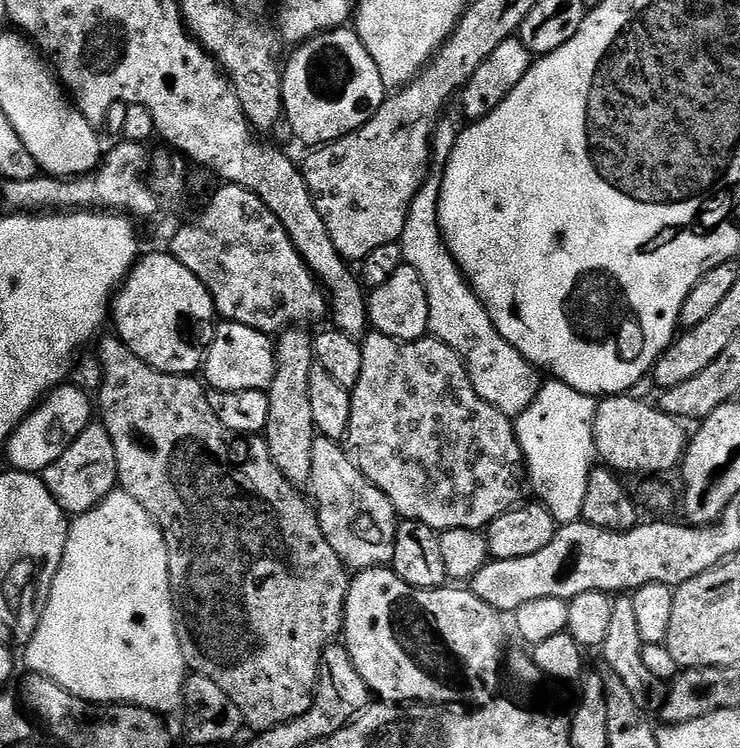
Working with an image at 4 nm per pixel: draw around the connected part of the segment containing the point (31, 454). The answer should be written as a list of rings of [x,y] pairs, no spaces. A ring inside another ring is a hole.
[[[70,382],[53,388],[12,432],[6,449],[8,460],[12,463],[9,465],[18,472],[43,474],[46,466],[62,458],[62,454],[74,442],[74,438],[78,438],[78,434],[93,423],[94,404],[88,400],[91,400],[89,393],[78,390]]]

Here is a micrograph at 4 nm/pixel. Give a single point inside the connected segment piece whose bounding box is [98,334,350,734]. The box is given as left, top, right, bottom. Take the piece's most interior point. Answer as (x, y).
(259, 594)

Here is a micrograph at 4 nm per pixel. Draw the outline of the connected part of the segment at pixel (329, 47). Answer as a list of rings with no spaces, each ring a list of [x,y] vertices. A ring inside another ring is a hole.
[[[341,26],[332,28],[329,32],[319,32],[311,36],[295,49],[288,64],[283,65],[282,98],[284,99],[284,116],[286,124],[292,127],[292,132],[308,146],[323,146],[334,140],[341,140],[346,134],[358,130],[382,106],[386,89],[382,82],[382,74],[378,74],[378,66],[374,66],[374,58],[370,58],[370,50],[362,46],[362,38],[351,27]]]

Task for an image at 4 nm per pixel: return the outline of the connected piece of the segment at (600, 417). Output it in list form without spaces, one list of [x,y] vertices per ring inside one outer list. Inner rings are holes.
[[[621,394],[618,396],[605,396],[597,403],[594,422],[592,423],[592,437],[596,447],[597,457],[607,467],[617,474],[629,472],[639,478],[660,478],[663,472],[668,472],[672,467],[679,465],[684,459],[686,451],[685,425],[675,416],[668,416],[660,411],[659,407],[647,404],[644,400],[635,400],[635,395]]]

